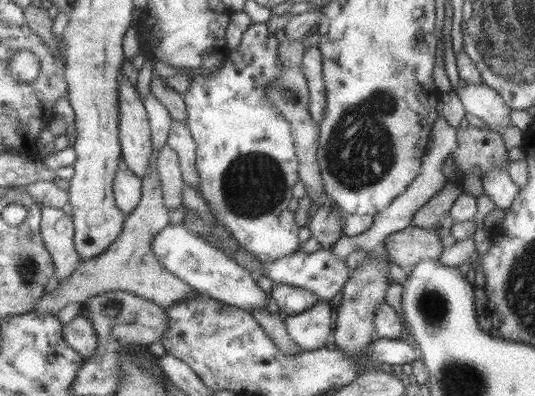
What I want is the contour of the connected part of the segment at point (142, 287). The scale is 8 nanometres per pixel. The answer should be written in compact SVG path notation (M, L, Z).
M151 89L144 99L144 103L148 110L155 150L153 150L153 156L151 156L149 172L144 177L141 204L126 219L123 233L120 234L120 237L117 237L111 248L107 249L105 253L93 257L93 259L82 260L79 267L75 269L75 273L71 277L67 277L65 281L56 282L54 279L53 284L47 289L43 299L39 301L39 305L33 311L57 315L65 305L69 305L69 303L83 305L91 297L101 295L105 291L127 290L154 301L164 308L173 305L173 301L177 303L177 301L189 299L195 293L191 286L169 273L169 270L161 264L161 260L157 258L157 254L153 250L153 239L170 224L169 208L164 203L163 181L159 176L157 157L159 157L159 151L163 149L163 145L168 144L172 120L169 116L169 109L166 105L161 104L161 101L158 101Z

